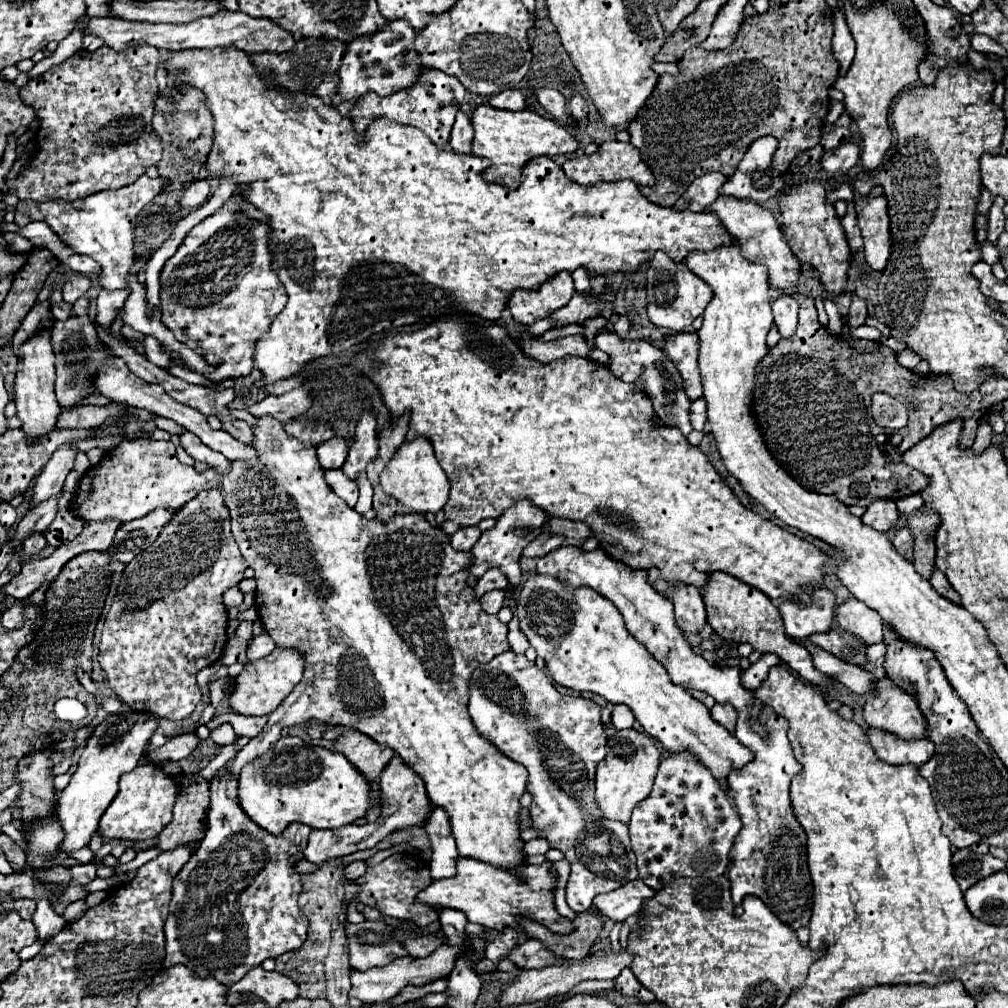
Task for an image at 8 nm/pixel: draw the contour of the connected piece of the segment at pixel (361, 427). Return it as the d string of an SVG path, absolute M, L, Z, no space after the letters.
M366 413L356 425L356 435L354 435L354 445L350 447L348 459L342 467L342 471L354 479L360 471L366 469L366 465L376 459L378 455L378 435L376 435L376 415Z

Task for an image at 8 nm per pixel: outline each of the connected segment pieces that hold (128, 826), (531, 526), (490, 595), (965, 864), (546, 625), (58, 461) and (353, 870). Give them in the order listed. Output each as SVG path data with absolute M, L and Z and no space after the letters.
M148 763L140 765L134 771L126 773L120 781L120 791L110 803L108 811L102 815L98 833L110 841L146 841L156 837L170 821L172 821L172 807L178 797L178 783L162 771L160 765Z
M530 499L514 503L514 507L506 509L502 513L502 517L498 517L496 525L492 529L484 531L482 537L478 539L478 543L474 545L474 549L472 549L474 563L468 569L468 573L480 577L488 569L498 567L498 569L502 569L506 573L506 577L510 579L510 583L514 587L520 587L520 583L522 583L522 569L518 565L518 559L522 555L522 547L526 547L530 541L534 541L542 533L542 527L548 523L548 519L550 519L550 515L546 511L542 511L540 507L536 507L534 503L530 503Z
M488 591L480 597L480 605L488 613L498 613L504 607L504 591Z
M958 849L952 855L952 873L962 891L996 871L1004 871L1004 865L1004 861L992 857L990 853L978 855L972 849Z
M532 575L522 585L522 589L516 589L514 599L518 603L516 613L520 619L520 629L528 637L530 645L536 649L538 657L542 657L546 661L546 669L552 675L552 679L556 683L560 683L562 687L568 687L568 689L574 689L580 693L594 693L594 695L604 697L612 705L620 703L620 705L630 707L636 721L644 727L644 731L648 735L658 739L662 743L662 747L674 755L680 751L688 751L688 753L696 755L696 759L714 775L714 779L718 779L718 783L724 791L728 789L726 777L730 775L730 771L742 769L744 765L748 765L754 759L754 753L750 749L746 749L720 723L716 723L710 717L708 709L700 701L696 701L684 687L672 683L672 679L664 671L664 667L642 647L642 643L638 643L626 631L622 615L618 613L614 603L610 603L606 597L598 595L596 591L584 589L584 587L580 587L580 589L566 587L564 583L556 581L550 575Z
M62 445L62 447L58 447L58 451L54 451L54 455L48 461L48 465L44 467L44 471L36 477L34 495L32 495L30 505L40 503L40 499L50 499L50 495L56 495L62 491L64 479L74 467L76 453L78 453L78 449L72 445Z
M354 861L354 863L350 863L350 865L346 867L346 871L344 871L344 879L346 879L346 881L356 881L366 869L368 869L368 867L366 867L364 861Z

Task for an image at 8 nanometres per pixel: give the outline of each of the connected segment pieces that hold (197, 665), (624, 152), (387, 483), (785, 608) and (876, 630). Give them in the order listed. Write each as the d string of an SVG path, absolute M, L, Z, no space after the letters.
M218 489L202 491L196 499L186 503L162 529L162 535L126 565L118 595L104 623L98 653L98 663L120 701L134 711L150 707L152 715L172 721L186 719L196 709L202 697L196 685L196 673L216 663L226 645L228 611L222 603L222 593L242 581L246 567L246 559L232 539L228 507Z
M608 141L598 147L592 155L580 155L572 157L562 165L564 173L574 179L580 185L596 185L602 181L620 181L620 179L632 179L638 185L654 185L654 175L650 167L642 161L640 151L632 143L620 143L620 141Z
M414 437L412 441L404 441L394 453L394 457L386 463L380 475L380 483L388 495L396 497L396 501L410 509L412 513L438 513L446 505L450 491L448 477L440 463L436 461L428 437Z
M816 587L812 591L812 601L802 603L796 597L780 601L778 611L782 615L786 633L792 639L804 639L812 633L824 633L832 627L834 619L834 593L826 587Z
M854 597L838 607L836 621L842 629L862 637L868 645L882 641L882 619L878 619L876 611L870 611L870 607Z

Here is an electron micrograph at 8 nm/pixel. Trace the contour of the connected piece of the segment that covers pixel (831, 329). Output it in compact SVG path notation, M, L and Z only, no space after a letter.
M828 299L828 301L824 301L824 305L826 305L826 313L828 313L828 317L830 317L830 323L828 323L828 333L830 335L840 335L842 333L842 325L844 325L844 321L842 321L842 317L840 317L840 313L838 313L838 309L836 309L836 305L834 305L834 301L832 299Z

